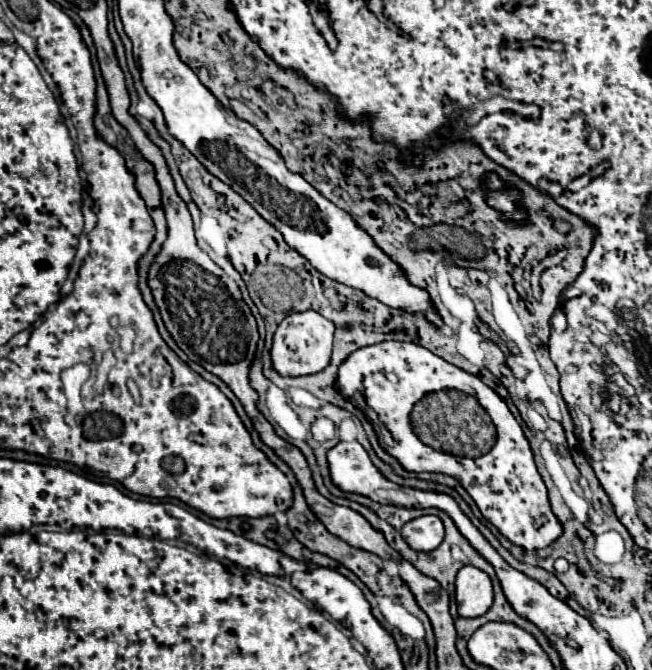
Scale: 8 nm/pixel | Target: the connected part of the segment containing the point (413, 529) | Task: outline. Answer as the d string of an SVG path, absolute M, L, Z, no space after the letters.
M419 516L401 528L401 536L413 550L429 552L443 542L445 528L437 516Z

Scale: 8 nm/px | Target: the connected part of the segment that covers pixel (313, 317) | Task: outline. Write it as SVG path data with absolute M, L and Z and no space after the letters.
M313 310L289 314L279 324L273 336L273 348L271 348L273 368L283 376L305 376L305 374L321 372L327 366L327 360L331 358L333 332L335 332L335 324Z

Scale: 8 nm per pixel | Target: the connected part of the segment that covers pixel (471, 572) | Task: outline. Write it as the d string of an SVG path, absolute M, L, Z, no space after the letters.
M467 564L457 572L457 582L455 582L455 600L457 600L457 610L465 618L475 618L485 614L491 604L493 604L493 582L491 578Z

